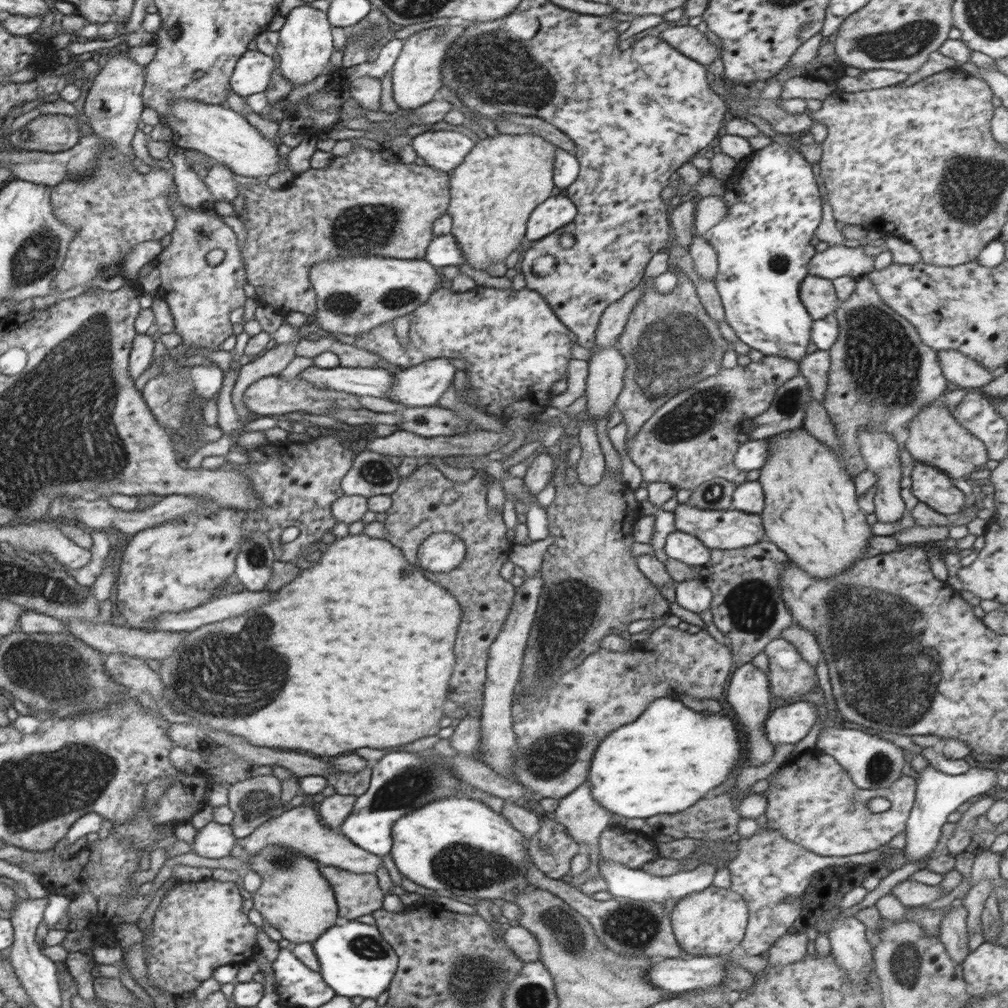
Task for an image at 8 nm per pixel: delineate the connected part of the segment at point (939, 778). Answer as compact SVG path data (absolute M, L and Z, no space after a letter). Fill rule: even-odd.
M929 764L928 768L920 772L920 777L916 782L916 800L907 820L904 832L906 845L904 845L903 852L910 859L910 863L927 864L930 854L934 852L940 840L942 826L946 824L948 815L972 796L984 795L988 790L992 790L998 784L998 774L994 769L969 767L964 774L949 775Z

